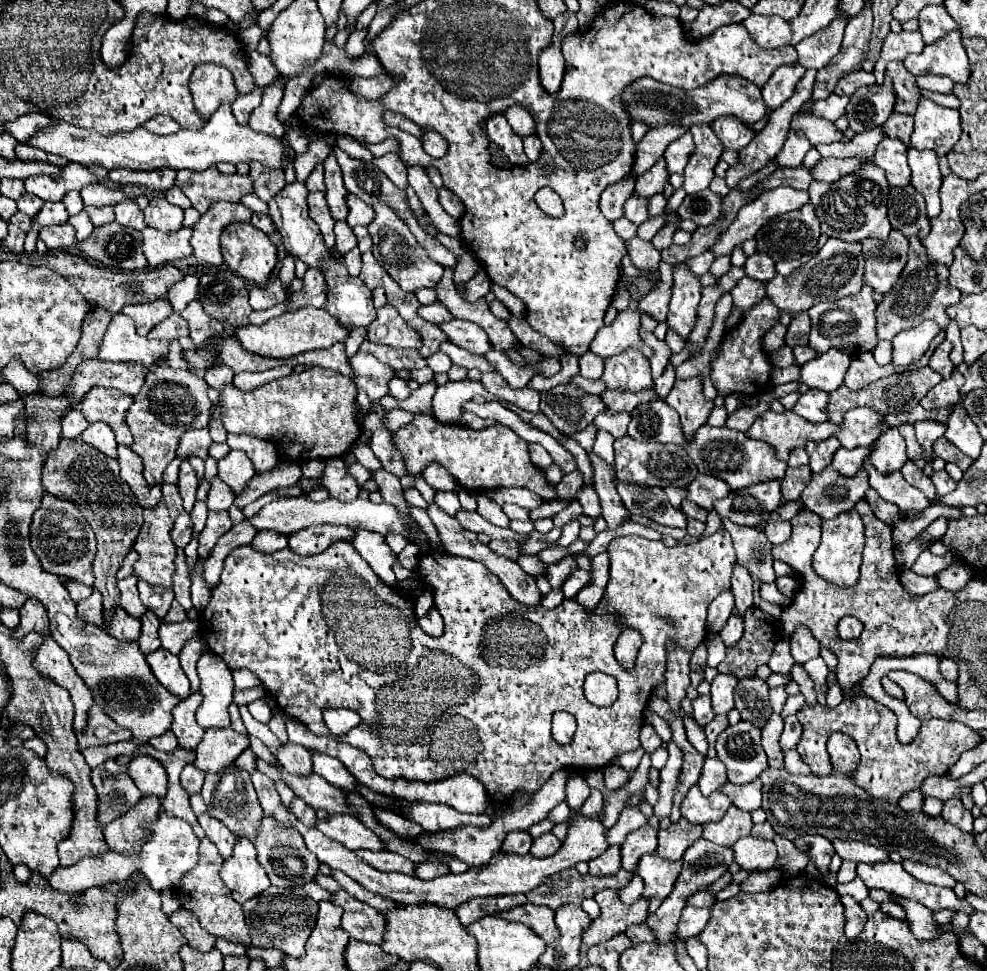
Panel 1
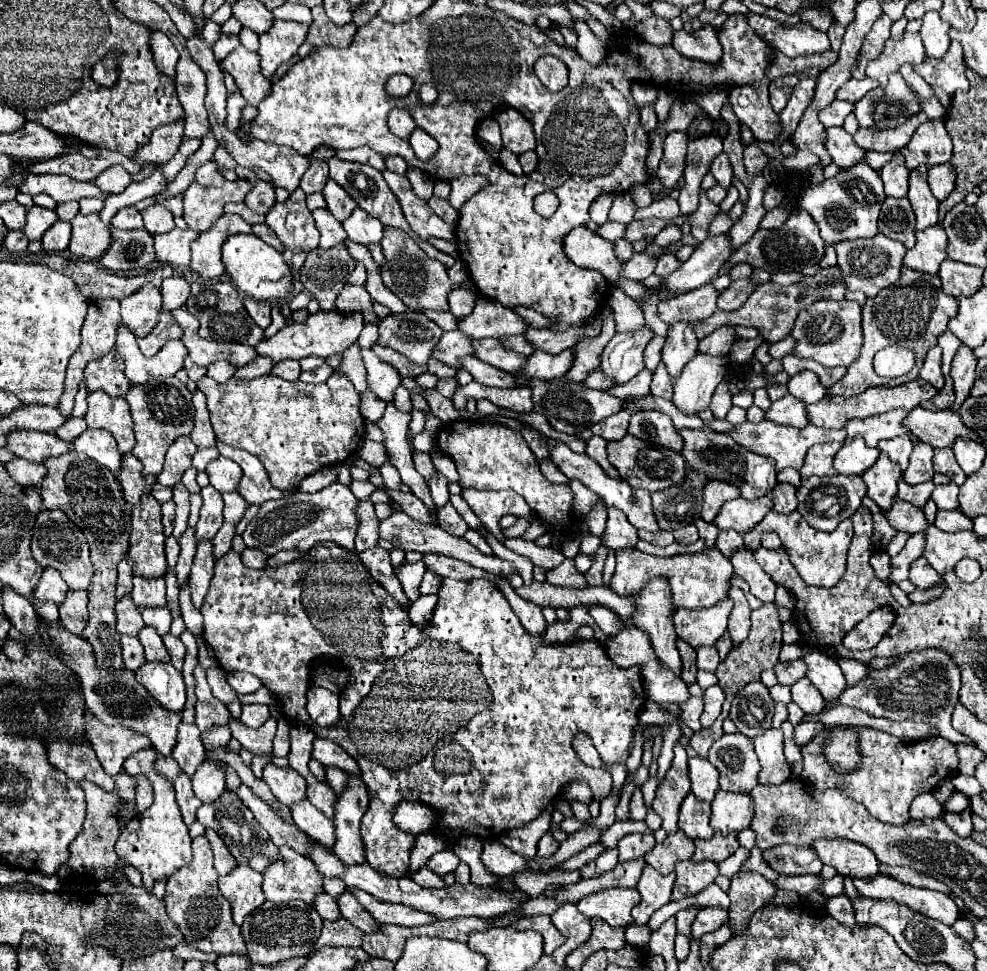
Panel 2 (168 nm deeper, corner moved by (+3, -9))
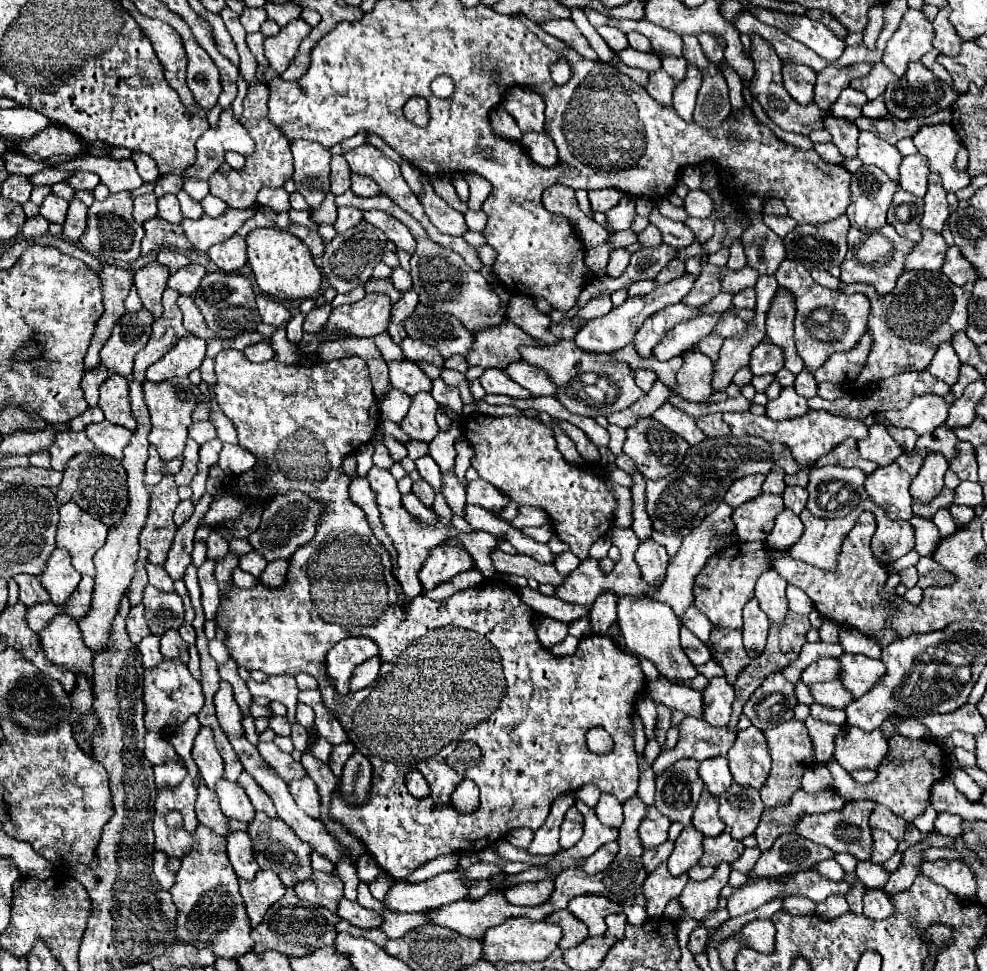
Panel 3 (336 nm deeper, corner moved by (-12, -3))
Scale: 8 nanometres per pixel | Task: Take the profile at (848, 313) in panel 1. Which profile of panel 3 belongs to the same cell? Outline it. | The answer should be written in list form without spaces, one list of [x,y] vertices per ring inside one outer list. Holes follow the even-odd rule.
[[[784,259],[782,265],[778,267],[776,271],[776,279],[778,279],[778,285],[780,287],[788,287],[796,299],[796,319],[794,319],[794,341],[796,341],[796,351],[798,351],[798,357],[804,361],[804,367],[810,371],[810,373],[816,373],[816,369],[836,351],[850,351],[858,341],[860,337],[864,335],[866,331],[866,325],[868,325],[868,313],[870,313],[870,301],[866,295],[862,293],[852,293],[852,295],[846,295],[842,291],[834,291],[834,289],[826,289],[822,285],[818,285],[812,277],[810,277],[810,271],[802,265],[802,263],[796,263],[792,259]]]

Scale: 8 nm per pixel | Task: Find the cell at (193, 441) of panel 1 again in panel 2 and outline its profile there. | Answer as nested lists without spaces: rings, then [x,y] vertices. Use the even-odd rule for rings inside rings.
[[[179,437],[169,447],[169,451],[165,455],[163,473],[157,477],[157,481],[167,487],[173,487],[175,483],[179,483],[183,471],[191,467],[191,457],[195,451],[197,451],[197,445],[193,445],[193,441],[189,441],[189,437]]]

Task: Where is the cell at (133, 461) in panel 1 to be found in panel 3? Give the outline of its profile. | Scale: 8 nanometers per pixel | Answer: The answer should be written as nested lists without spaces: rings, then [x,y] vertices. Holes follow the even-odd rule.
[[[156,447],[148,449],[150,457],[146,461],[146,485],[156,485],[160,483],[160,479],[166,474],[175,475],[181,468],[183,457],[178,457],[169,462],[164,462],[160,459],[160,455],[156,453]]]

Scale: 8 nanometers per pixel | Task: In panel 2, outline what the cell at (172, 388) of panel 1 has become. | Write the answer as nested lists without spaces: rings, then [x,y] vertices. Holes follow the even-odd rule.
[[[153,377],[145,385],[133,385],[125,401],[131,407],[133,431],[135,431],[135,449],[131,451],[143,463],[143,475],[159,475],[163,469],[163,457],[169,445],[193,431],[195,407],[191,403],[191,391],[177,377]]]

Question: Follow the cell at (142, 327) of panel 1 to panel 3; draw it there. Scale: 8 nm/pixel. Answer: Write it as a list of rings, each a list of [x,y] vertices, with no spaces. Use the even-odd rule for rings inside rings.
[[[150,263],[134,273],[134,285],[138,287],[138,295],[142,299],[142,305],[158,315],[162,313],[162,293],[166,289],[166,281],[170,277],[170,271],[166,265],[160,263]]]

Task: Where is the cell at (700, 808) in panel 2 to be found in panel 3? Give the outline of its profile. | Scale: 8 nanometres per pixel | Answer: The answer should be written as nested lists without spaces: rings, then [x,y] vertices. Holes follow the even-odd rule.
[[[704,791],[700,795],[700,801],[692,815],[692,825],[704,837],[716,837],[724,831],[724,823],[718,817],[718,799],[714,795],[710,795],[708,791]]]

